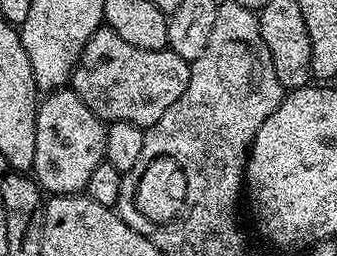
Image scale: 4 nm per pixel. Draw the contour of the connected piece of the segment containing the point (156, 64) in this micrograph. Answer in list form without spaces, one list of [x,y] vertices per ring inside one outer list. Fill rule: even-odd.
[[[103,27],[94,32],[79,55],[72,88],[80,95],[80,99],[84,99],[84,103],[88,103],[88,107],[92,107],[102,122],[123,121],[149,127],[156,123],[156,119],[160,119],[160,115],[164,115],[164,111],[168,111],[168,107],[172,107],[172,103],[176,103],[176,99],[180,99],[180,95],[184,95],[184,87],[188,87],[190,78],[190,66],[191,62],[180,59],[180,55],[176,55],[169,47],[144,51],[140,47],[132,47],[132,43],[124,43],[116,31]]]

